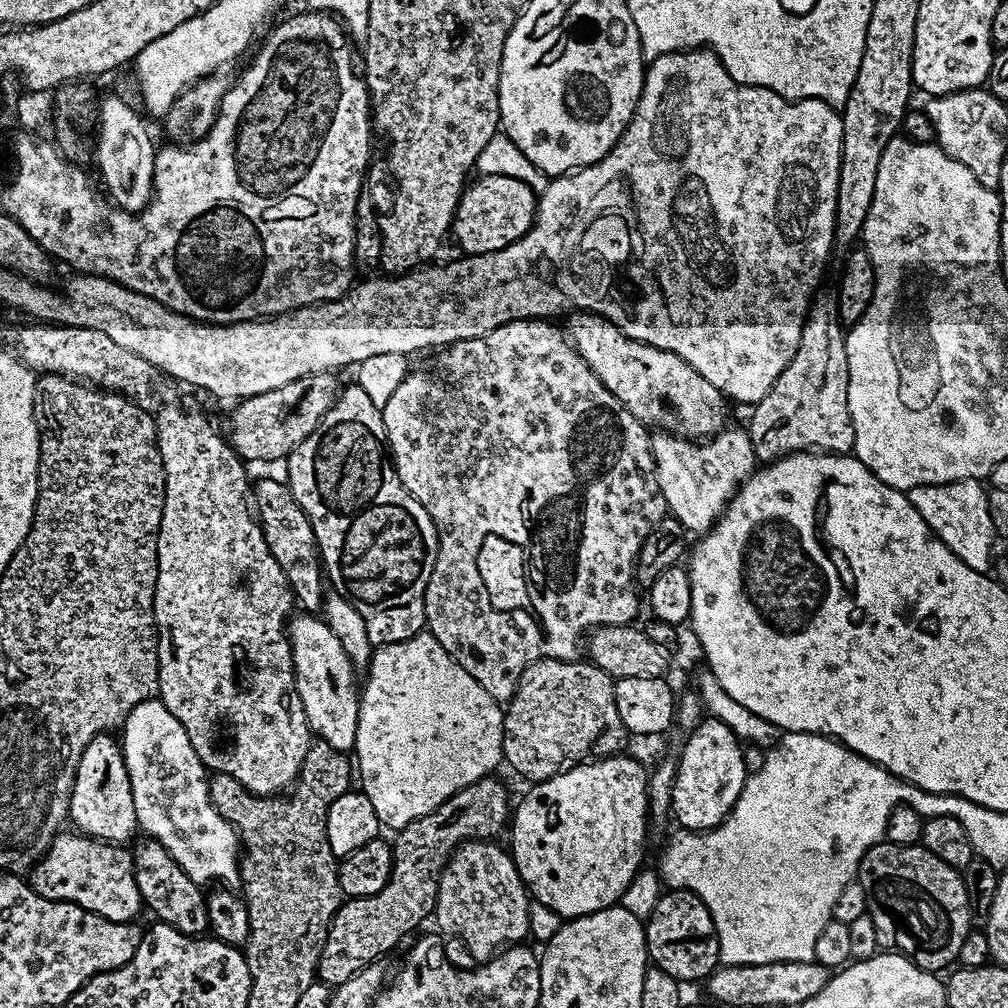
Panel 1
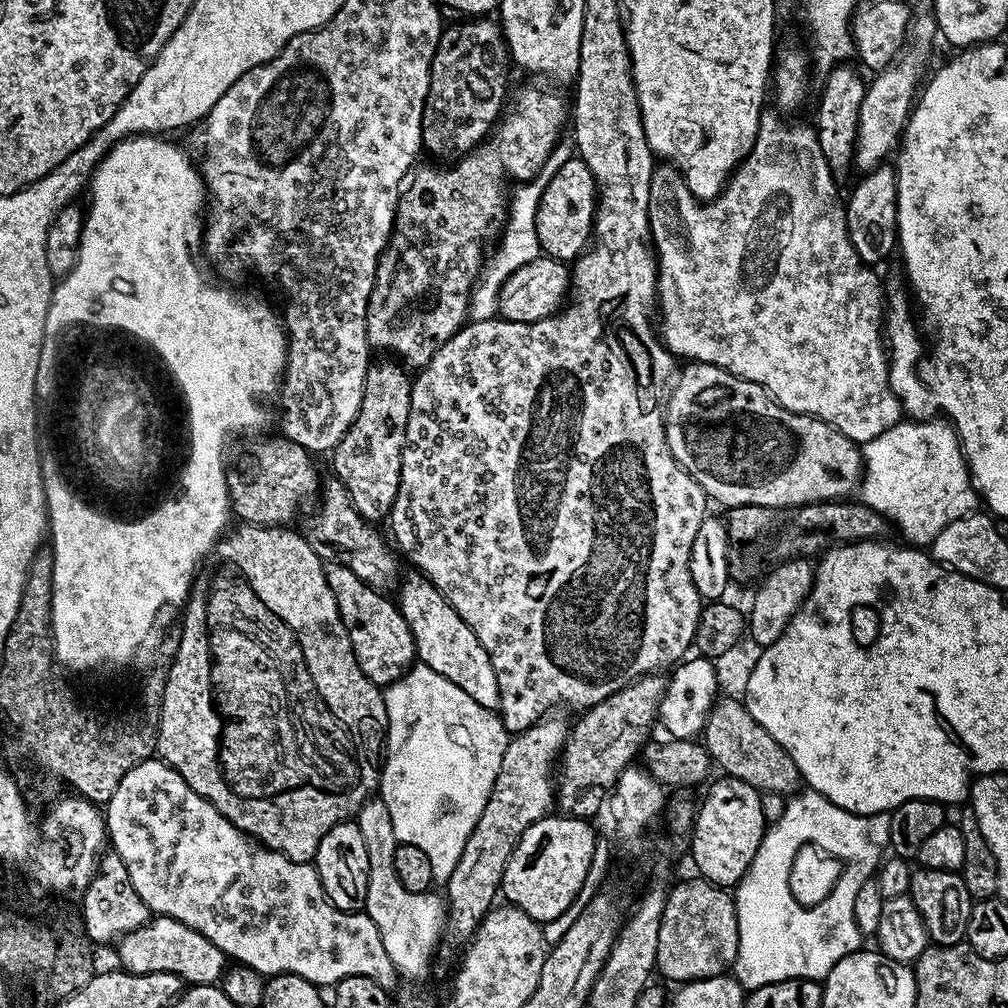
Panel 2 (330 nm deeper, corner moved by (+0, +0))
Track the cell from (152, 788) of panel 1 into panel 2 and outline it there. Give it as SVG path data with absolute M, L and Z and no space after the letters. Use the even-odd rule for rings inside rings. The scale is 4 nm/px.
M144 760L118 782L118 790L106 805L106 827L111 847L122 858L134 890L149 910L198 930L235 963L258 970L266 978L289 972L317 986L335 986L351 976L365 976L374 978L378 986L395 989L396 967L386 954L386 946L382 946L378 926L367 914L338 910L329 902L311 863L287 860L281 852L265 848L238 831L202 794L190 790L182 774L163 760Z

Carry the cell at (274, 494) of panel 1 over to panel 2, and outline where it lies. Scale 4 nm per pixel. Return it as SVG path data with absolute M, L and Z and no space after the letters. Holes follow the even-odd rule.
M332 562L325 567L324 573L326 582L330 586L330 594L334 594L338 614L346 626L346 634L350 634L350 646L354 650L354 658L358 662L362 674L366 674L366 678L370 678L370 682L381 686L401 680L406 669L416 660L416 647L399 607L393 601L391 604L384 597L387 595L383 591L366 586L366 582L362 582L362 578L358 578L358 574L354 574L354 570L346 570L346 566Z

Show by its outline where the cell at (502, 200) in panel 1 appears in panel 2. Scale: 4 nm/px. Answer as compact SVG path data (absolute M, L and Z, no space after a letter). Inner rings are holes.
M579 158L566 162L550 178L538 202L536 228L541 253L555 260L575 261L593 239L597 199L596 179L594 174L590 174L590 166Z

